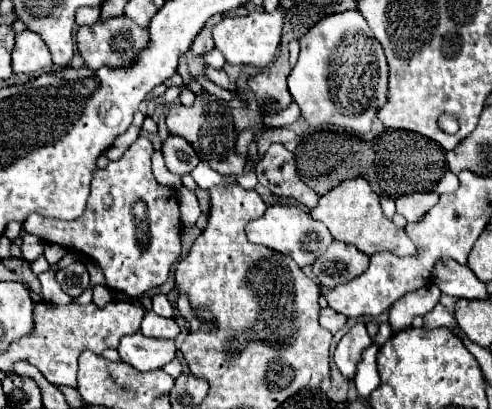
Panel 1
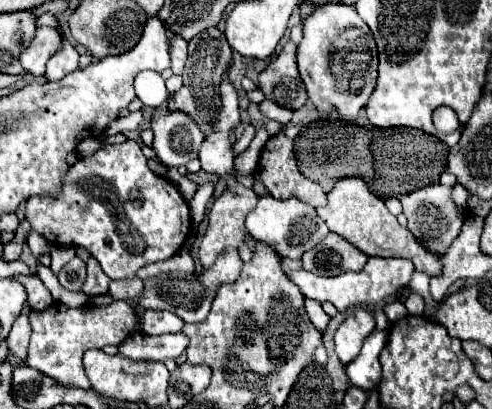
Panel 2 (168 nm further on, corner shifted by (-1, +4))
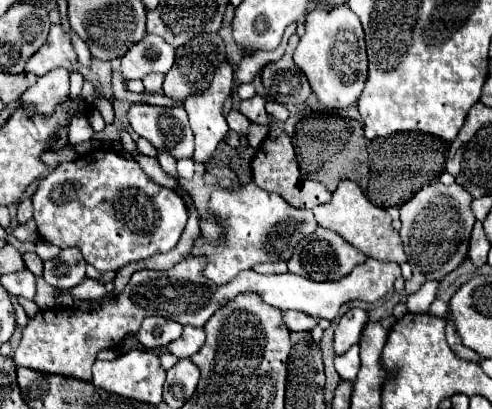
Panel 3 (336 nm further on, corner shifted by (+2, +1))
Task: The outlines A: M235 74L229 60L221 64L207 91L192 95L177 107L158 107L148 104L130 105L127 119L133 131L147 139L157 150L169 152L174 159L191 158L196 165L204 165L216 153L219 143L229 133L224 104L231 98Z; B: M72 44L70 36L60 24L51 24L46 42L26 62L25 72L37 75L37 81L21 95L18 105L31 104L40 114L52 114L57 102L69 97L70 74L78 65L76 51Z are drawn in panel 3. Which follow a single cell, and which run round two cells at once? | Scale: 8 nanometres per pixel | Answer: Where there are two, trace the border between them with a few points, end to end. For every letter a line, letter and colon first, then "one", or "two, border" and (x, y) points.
A: two, border (183, 105), (194, 137), (194, 149), (191, 158)
B: two, border (71, 70), (63, 66), (57, 66), (37, 76)

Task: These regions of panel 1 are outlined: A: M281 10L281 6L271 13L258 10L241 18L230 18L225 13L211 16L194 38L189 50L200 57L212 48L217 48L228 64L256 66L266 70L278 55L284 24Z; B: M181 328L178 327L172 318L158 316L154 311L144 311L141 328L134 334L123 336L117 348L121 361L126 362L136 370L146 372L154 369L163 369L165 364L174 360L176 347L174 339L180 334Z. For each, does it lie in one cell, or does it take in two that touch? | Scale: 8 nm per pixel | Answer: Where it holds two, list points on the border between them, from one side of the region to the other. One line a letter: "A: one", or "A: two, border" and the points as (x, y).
A: two, border (225, 15), (211, 30), (212, 41), (215, 47)
B: two, border (138, 331), (156, 338), (173, 339)

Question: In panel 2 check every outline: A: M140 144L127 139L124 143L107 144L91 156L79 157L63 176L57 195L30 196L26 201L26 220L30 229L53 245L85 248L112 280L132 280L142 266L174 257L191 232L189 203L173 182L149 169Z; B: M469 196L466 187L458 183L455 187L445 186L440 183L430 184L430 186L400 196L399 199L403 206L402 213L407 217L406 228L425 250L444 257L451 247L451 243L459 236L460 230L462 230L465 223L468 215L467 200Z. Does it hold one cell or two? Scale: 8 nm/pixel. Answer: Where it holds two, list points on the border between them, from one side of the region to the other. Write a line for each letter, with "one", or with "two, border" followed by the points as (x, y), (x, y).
A: one
B: two, border (453, 187), (451, 198), (466, 211)

